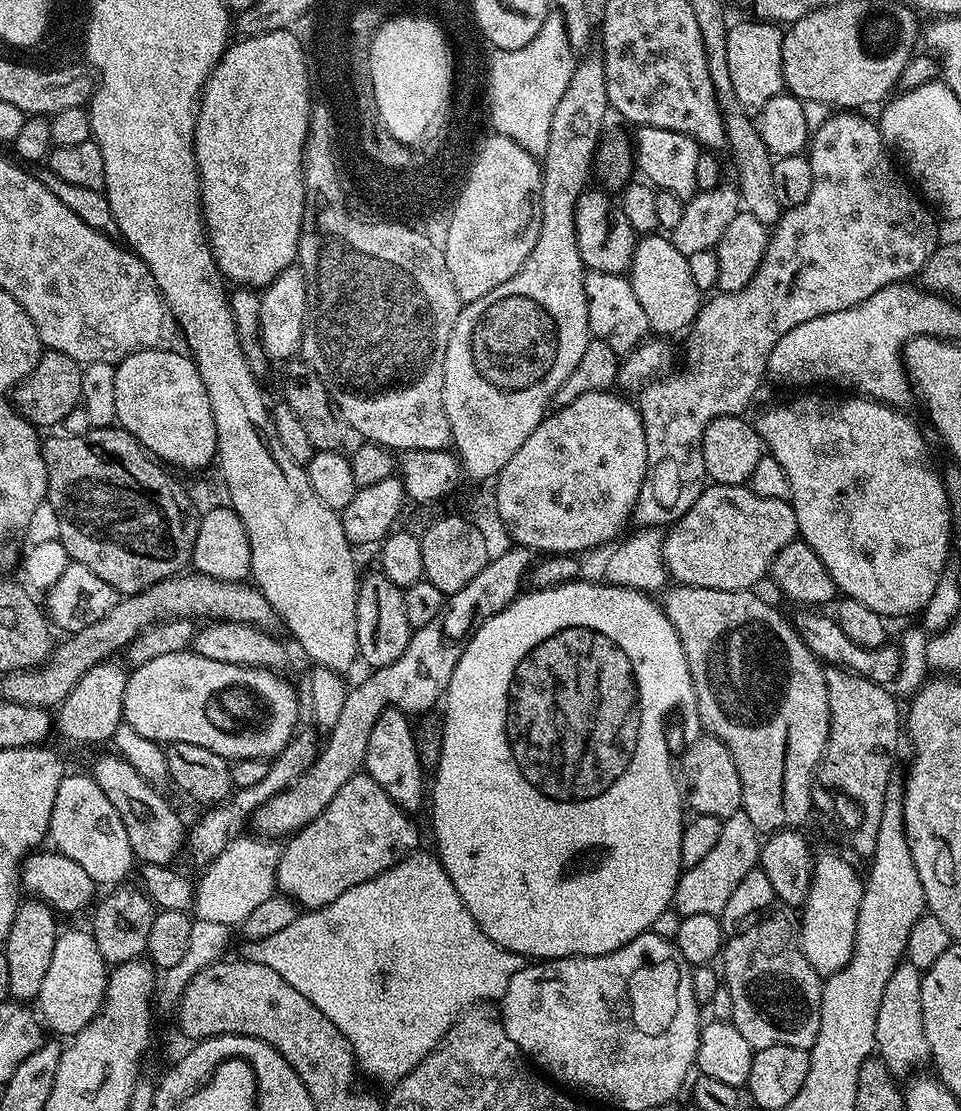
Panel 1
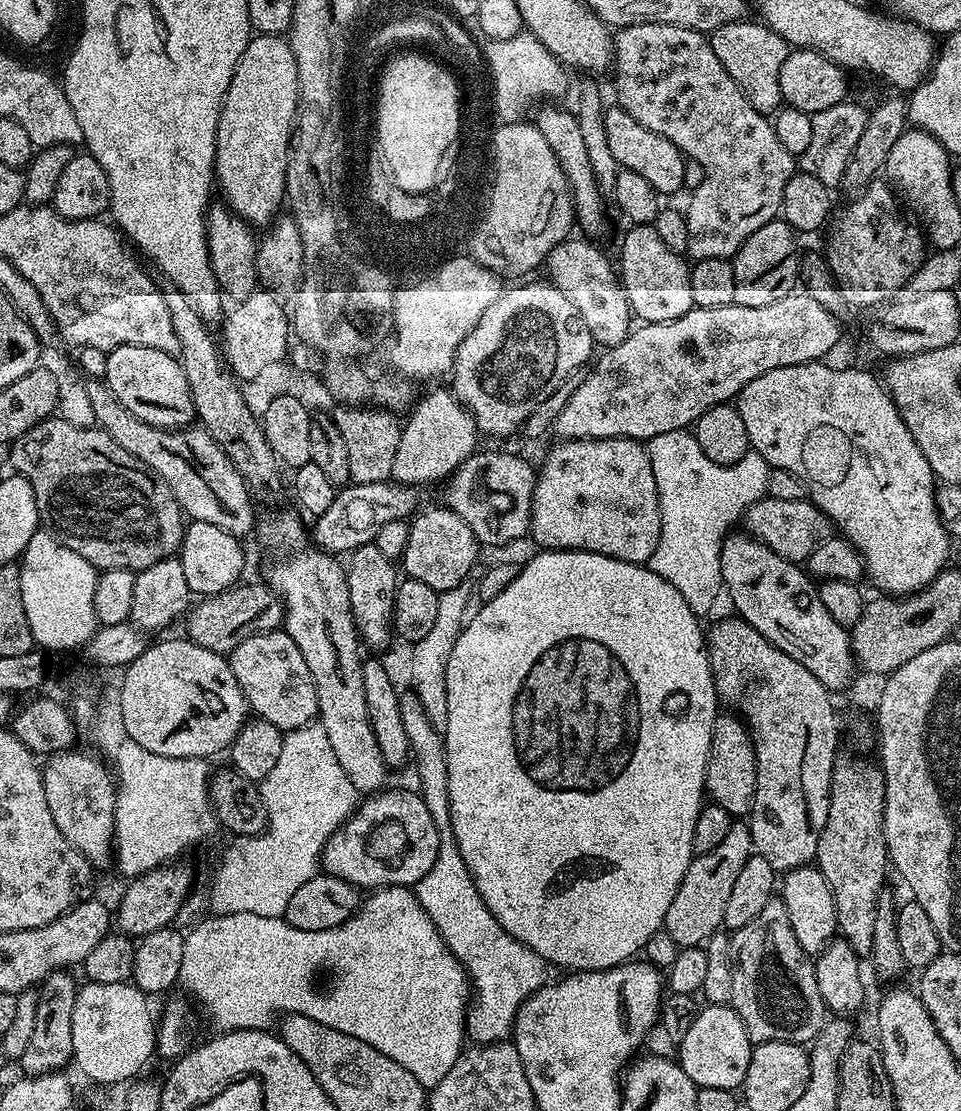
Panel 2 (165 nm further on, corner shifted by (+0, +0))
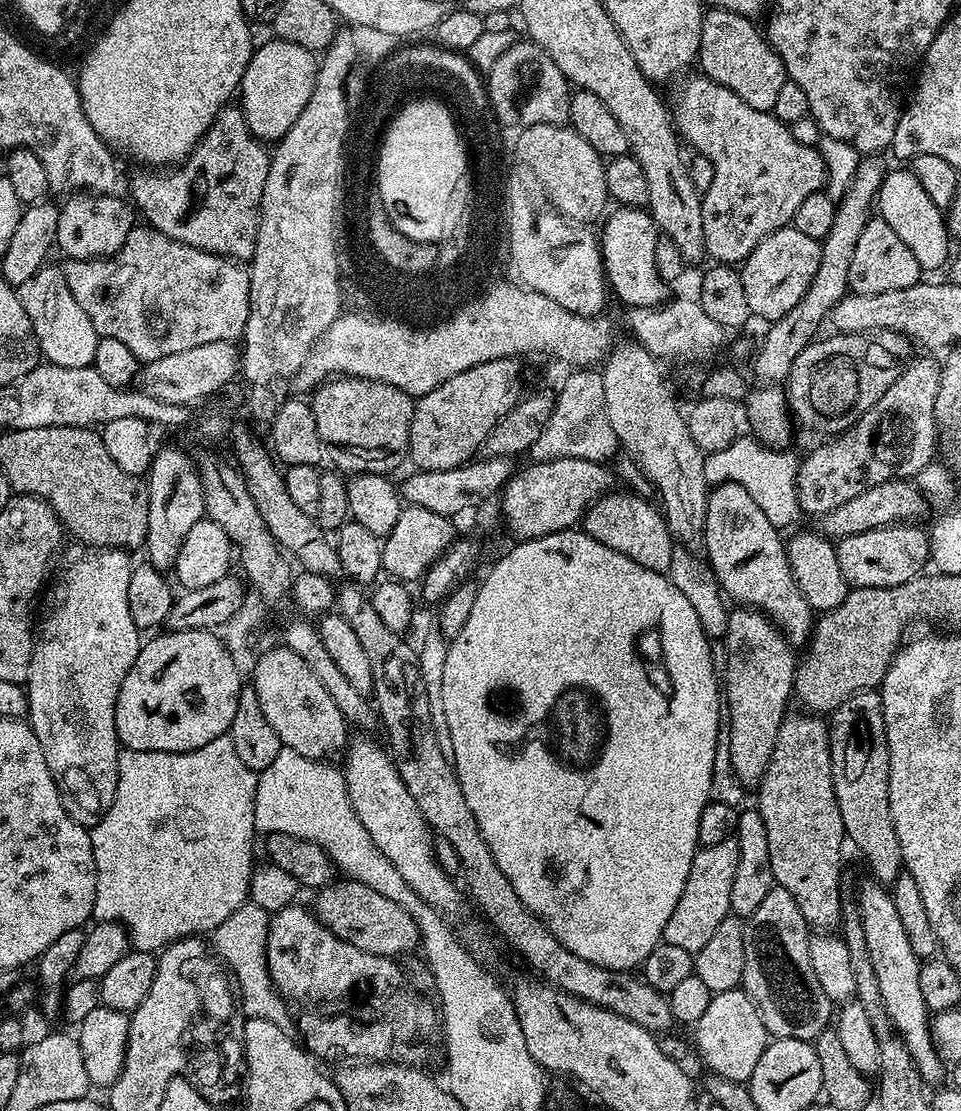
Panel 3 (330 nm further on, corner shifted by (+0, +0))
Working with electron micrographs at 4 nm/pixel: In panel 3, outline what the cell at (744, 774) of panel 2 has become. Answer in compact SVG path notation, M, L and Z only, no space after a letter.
M736 606L728 613L728 629L722 638L728 661L722 664L722 704L726 709L728 764L744 788L759 789L782 726L788 699L794 696L796 665L793 645L763 612Z

